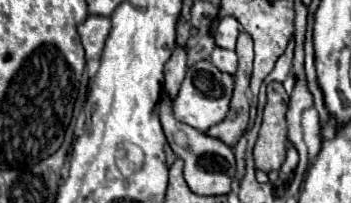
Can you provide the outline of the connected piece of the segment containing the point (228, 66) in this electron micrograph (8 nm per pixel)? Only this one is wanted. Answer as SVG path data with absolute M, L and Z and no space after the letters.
M213 49L211 53L211 61L213 65L227 73L227 75L235 75L237 71L237 53L235 51L227 51L227 49Z

